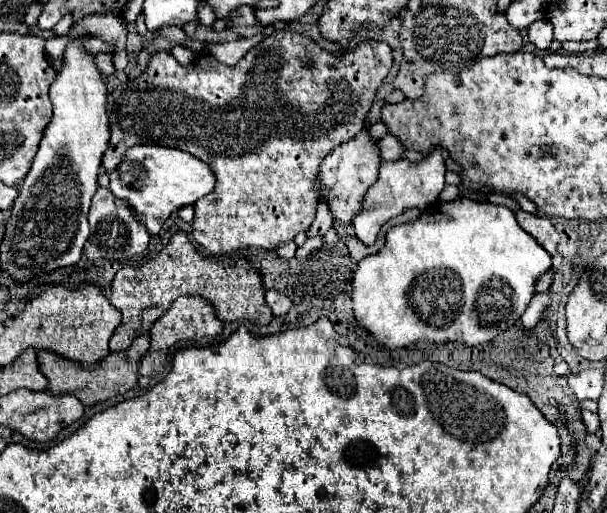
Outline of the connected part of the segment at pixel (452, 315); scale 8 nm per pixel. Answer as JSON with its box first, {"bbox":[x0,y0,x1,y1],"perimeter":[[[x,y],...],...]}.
{"bbox":[351,197,551,349],"perimeter":[[[469,197],[449,203],[437,201],[427,207],[417,221],[391,227],[383,249],[359,261],[351,283],[353,315],[375,341],[389,349],[407,347],[417,341],[483,345],[501,331],[517,325],[519,319],[525,331],[535,329],[551,305],[551,291],[535,295],[537,279],[547,273],[549,267],[551,255],[519,227],[511,209]]]}

